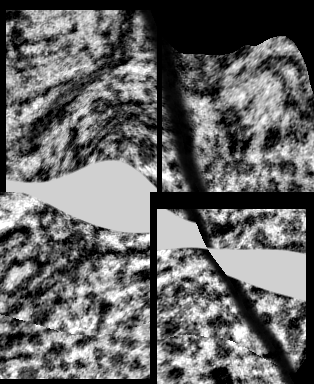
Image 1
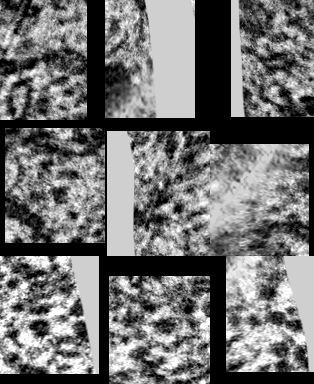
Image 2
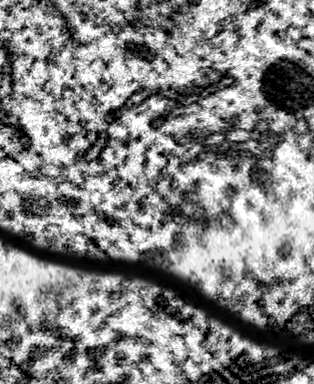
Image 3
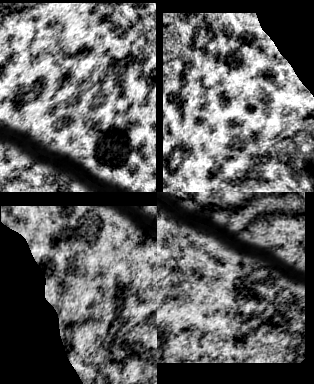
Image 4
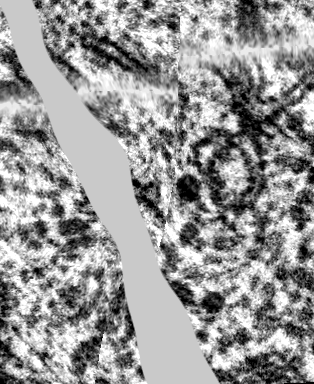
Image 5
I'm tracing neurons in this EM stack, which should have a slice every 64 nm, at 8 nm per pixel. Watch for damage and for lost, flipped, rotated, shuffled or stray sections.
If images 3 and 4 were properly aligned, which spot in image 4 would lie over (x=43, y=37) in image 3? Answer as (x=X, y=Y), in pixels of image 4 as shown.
(x=201, y=314)

